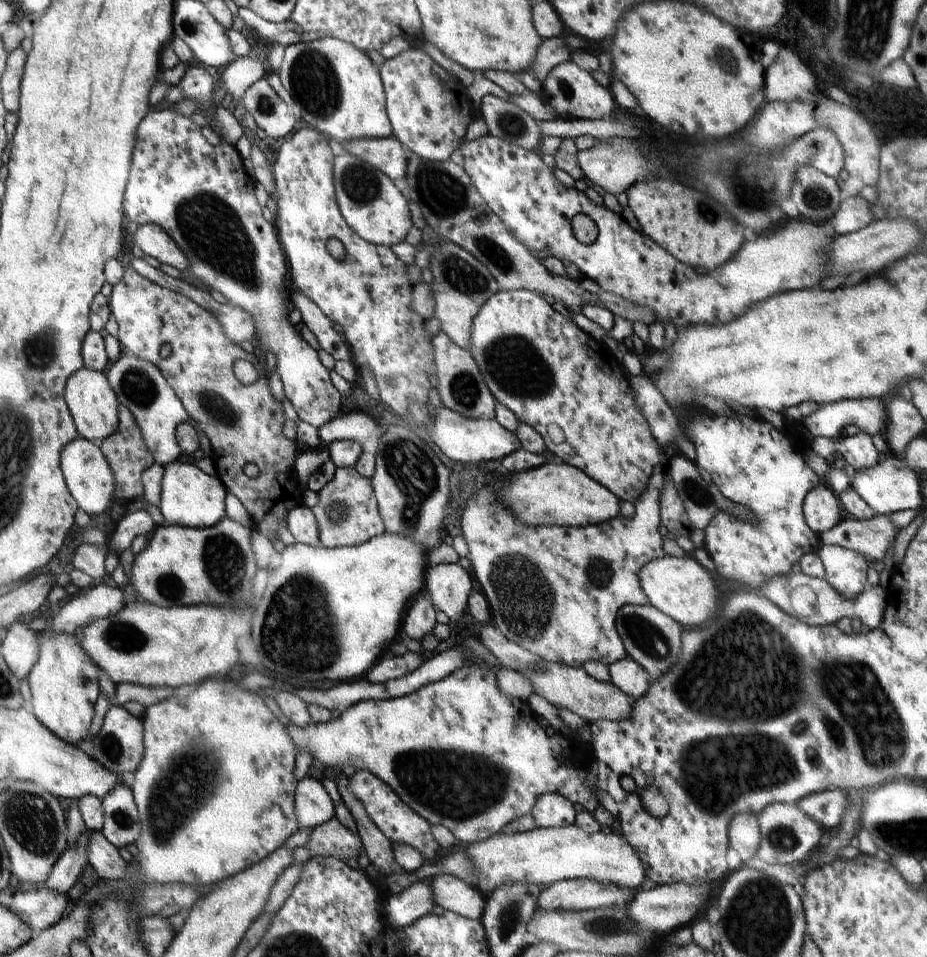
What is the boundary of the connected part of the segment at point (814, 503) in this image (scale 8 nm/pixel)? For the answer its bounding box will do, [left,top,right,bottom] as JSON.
[803,484,841,535]

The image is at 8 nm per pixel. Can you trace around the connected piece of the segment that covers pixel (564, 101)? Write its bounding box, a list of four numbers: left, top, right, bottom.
[539,61,616,119]

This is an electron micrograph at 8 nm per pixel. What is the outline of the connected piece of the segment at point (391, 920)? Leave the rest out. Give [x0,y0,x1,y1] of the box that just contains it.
[384,880,435,930]

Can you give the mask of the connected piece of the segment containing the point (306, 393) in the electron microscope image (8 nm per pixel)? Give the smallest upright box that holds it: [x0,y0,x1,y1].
[123,107,342,429]

